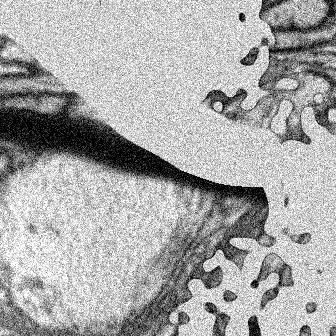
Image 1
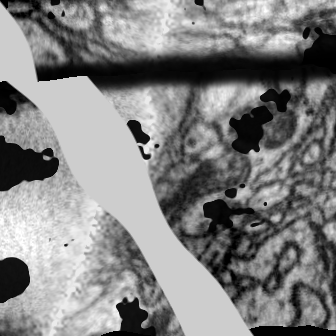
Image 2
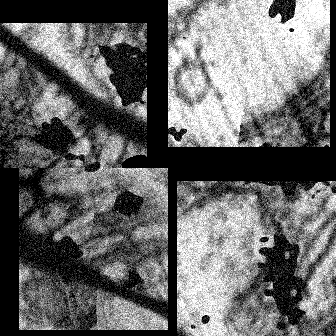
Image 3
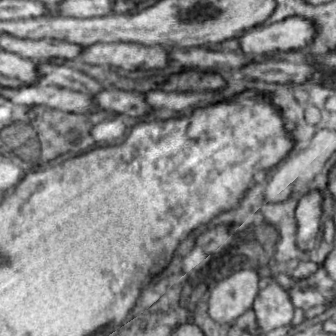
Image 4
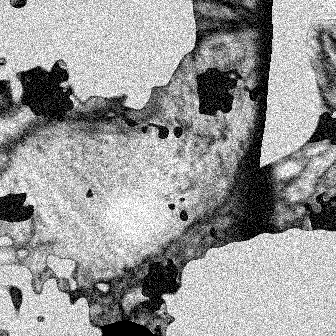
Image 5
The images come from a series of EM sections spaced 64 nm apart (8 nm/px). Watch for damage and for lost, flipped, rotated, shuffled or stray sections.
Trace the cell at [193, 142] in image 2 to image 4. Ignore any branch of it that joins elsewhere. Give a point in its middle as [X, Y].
[214, 240]

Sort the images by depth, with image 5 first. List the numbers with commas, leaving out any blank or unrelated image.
5, 3, 4, 1, 2

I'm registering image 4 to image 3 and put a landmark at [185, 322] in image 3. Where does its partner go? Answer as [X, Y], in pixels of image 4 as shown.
[190, 167]

